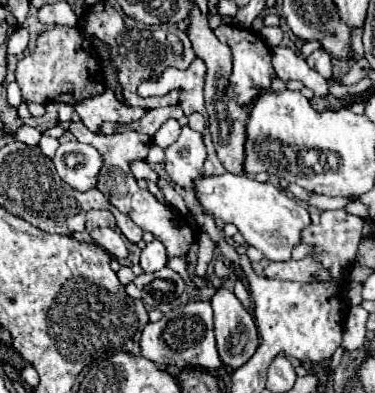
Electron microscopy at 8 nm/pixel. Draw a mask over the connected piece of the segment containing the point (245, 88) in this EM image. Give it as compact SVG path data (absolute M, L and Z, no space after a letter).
M221 25L215 29L215 35L227 43L233 51L233 73L231 73L231 87L237 95L237 103L239 105L249 105L255 95L257 89L253 85L263 85L269 87L271 75L273 75L273 67L271 67L271 51L269 47L263 43L259 33L253 33L251 29L239 29L237 25Z

